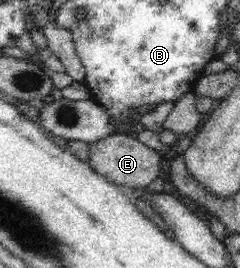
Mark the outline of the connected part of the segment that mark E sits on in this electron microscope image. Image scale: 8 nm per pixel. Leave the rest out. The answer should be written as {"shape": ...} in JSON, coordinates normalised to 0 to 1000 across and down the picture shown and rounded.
{"shape":[[[463,496],[433,519],[383,530],[371,556],[371,623],[450,679],[533,705],[600,709],[625,683],[679,657],[688,619],[658,567],[617,556],[554,504]]]}

